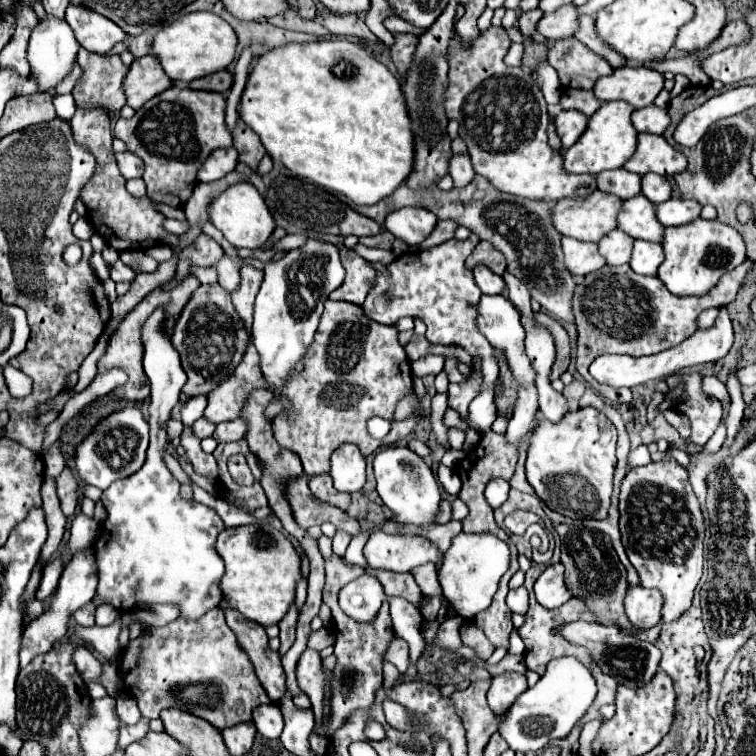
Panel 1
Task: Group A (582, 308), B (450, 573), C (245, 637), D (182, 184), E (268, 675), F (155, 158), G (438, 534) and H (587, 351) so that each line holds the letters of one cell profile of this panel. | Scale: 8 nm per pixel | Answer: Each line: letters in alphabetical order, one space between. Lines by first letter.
A H
B
C E
D F
G

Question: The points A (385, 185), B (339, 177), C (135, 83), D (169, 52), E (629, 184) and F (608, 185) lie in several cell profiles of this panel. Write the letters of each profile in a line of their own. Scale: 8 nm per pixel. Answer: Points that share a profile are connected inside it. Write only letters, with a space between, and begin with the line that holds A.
A B
C
D
E F

